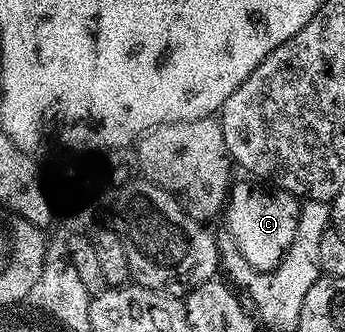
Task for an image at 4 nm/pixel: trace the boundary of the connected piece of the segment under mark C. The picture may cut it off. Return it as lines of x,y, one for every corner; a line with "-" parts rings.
241,181
238,185
236,182
230,188
223,218
225,217
225,225
229,228
228,236
237,245
241,257
247,259
253,269
260,270
262,267
278,265
284,259
295,239
302,202
285,189
249,181

